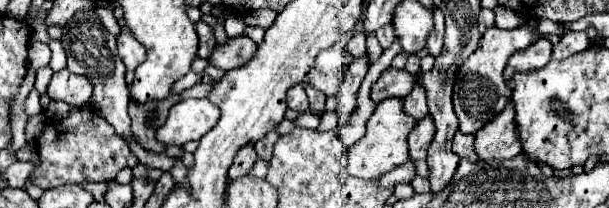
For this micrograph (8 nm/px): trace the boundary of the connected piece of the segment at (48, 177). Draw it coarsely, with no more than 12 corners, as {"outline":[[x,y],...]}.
{"outline":[[92,104],[44,128],[32,182],[110,182],[138,158]]}

